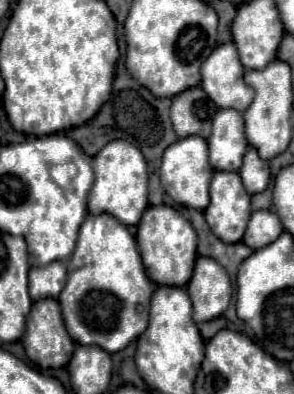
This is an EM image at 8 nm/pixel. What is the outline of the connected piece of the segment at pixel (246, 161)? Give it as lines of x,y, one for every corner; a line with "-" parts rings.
249,148
249,152
243,158
243,168
239,170
239,176
249,194
259,194
269,186
269,180
271,180
269,162
261,160
255,148

